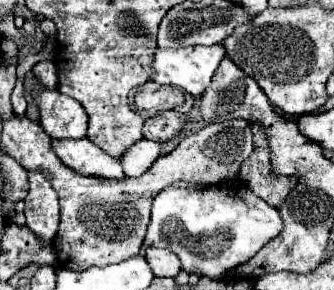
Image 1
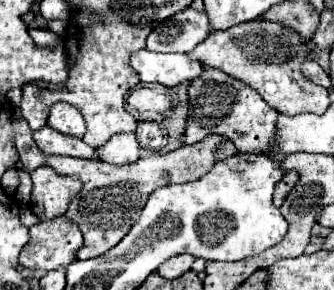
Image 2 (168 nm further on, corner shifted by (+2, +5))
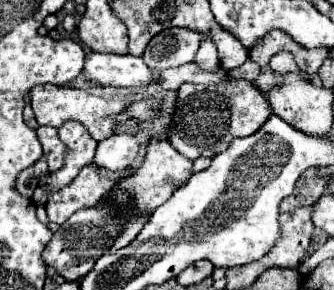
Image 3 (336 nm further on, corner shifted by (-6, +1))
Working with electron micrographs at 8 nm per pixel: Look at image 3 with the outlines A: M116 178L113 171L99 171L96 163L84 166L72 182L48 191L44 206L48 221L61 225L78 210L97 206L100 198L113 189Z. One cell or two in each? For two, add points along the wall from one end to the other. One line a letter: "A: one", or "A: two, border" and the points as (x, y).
A: one

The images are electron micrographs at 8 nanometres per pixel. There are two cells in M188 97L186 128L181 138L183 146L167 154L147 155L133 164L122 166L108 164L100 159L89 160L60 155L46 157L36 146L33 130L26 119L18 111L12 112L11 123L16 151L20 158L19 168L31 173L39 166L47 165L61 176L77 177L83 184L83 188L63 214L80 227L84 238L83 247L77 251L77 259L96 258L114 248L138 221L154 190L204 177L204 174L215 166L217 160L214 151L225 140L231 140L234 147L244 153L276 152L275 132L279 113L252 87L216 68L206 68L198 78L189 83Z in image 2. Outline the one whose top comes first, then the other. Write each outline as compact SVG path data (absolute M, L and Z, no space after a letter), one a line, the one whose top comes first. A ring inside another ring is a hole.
M216 68L203 69L200 76L191 80L188 86L188 112L184 133L182 133L182 145L196 145L207 136L220 135L231 140L234 147L244 153L273 153L276 152L275 143L276 125L279 113L271 108L262 96L253 90L252 87L240 82Z
M18 111L12 112L11 123L15 134L16 151L20 158L19 168L31 173L39 166L47 165L61 176L77 177L83 184L83 188L72 199L68 210L63 214L65 218L80 227L80 233L83 235L83 247L77 251L79 260L102 256L114 248L138 221L140 213L154 190L169 184L193 182L204 177L204 174L212 170L217 162L214 151L220 143L227 140L220 135L211 135L196 145L183 145L167 154L147 155L133 164L117 166L102 162L100 159L89 160L60 155L46 157L34 142L32 128Z

